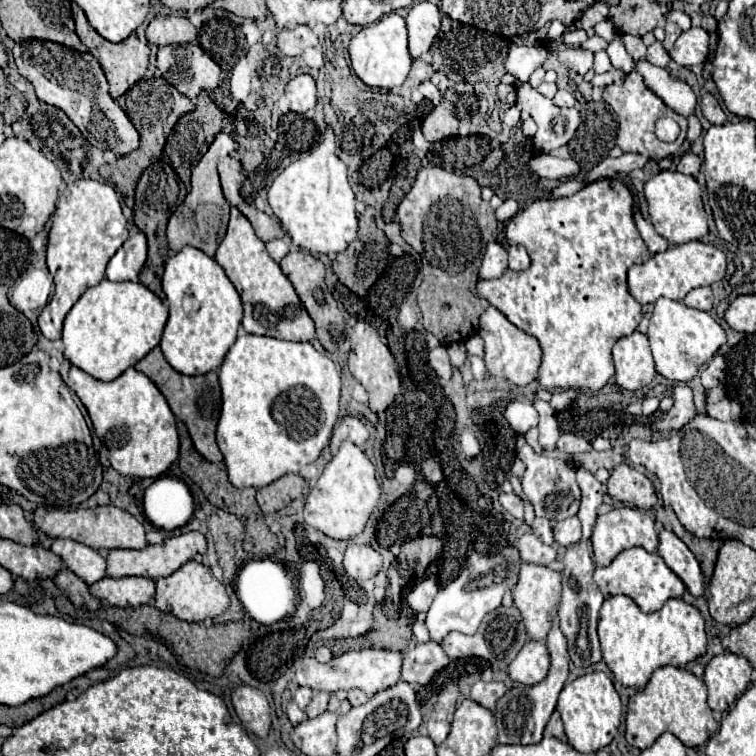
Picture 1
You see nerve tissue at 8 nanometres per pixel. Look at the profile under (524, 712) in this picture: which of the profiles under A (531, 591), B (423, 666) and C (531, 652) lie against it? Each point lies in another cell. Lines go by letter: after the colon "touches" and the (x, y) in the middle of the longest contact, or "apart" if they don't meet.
A: touches (549, 630)
B: apart
C: touches (547, 672)

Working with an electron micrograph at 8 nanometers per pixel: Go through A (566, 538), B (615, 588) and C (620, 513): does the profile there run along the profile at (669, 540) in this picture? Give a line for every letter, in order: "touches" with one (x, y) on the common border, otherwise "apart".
A: apart
B: touches (672, 570)
C: touches (658, 539)

